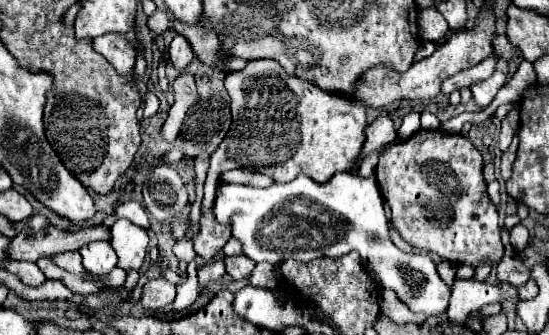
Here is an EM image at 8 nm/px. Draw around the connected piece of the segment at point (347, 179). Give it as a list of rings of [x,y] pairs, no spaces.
[[[302,173],[288,183],[274,183],[264,189],[226,183],[220,185],[216,191],[214,213],[220,223],[232,225],[232,237],[242,241],[244,255],[256,263],[276,265],[284,263],[286,259],[308,263],[322,255],[340,257],[348,251],[358,251],[360,257],[364,257],[364,265],[368,265],[368,273],[372,273],[384,289],[394,289],[398,297],[410,307],[412,313],[430,317],[430,315],[440,315],[444,309],[448,309],[448,285],[440,279],[430,255],[404,253],[390,241],[386,231],[386,227],[390,225],[384,215],[384,197],[374,177],[364,179],[354,173],[336,173],[330,181],[316,183]]]

